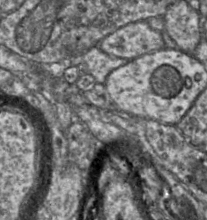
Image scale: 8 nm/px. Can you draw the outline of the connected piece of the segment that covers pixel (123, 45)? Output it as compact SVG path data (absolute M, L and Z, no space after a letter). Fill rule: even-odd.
M146 21L129 23L103 38L97 45L103 52L117 58L133 60L165 48L162 34L150 28Z

